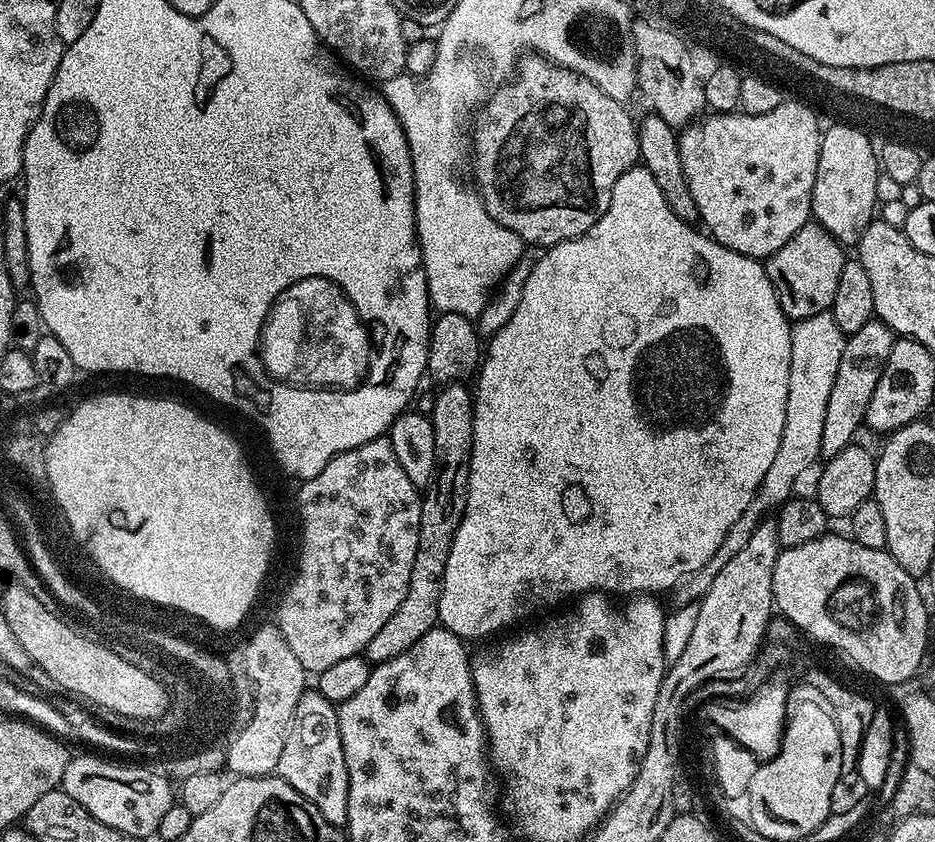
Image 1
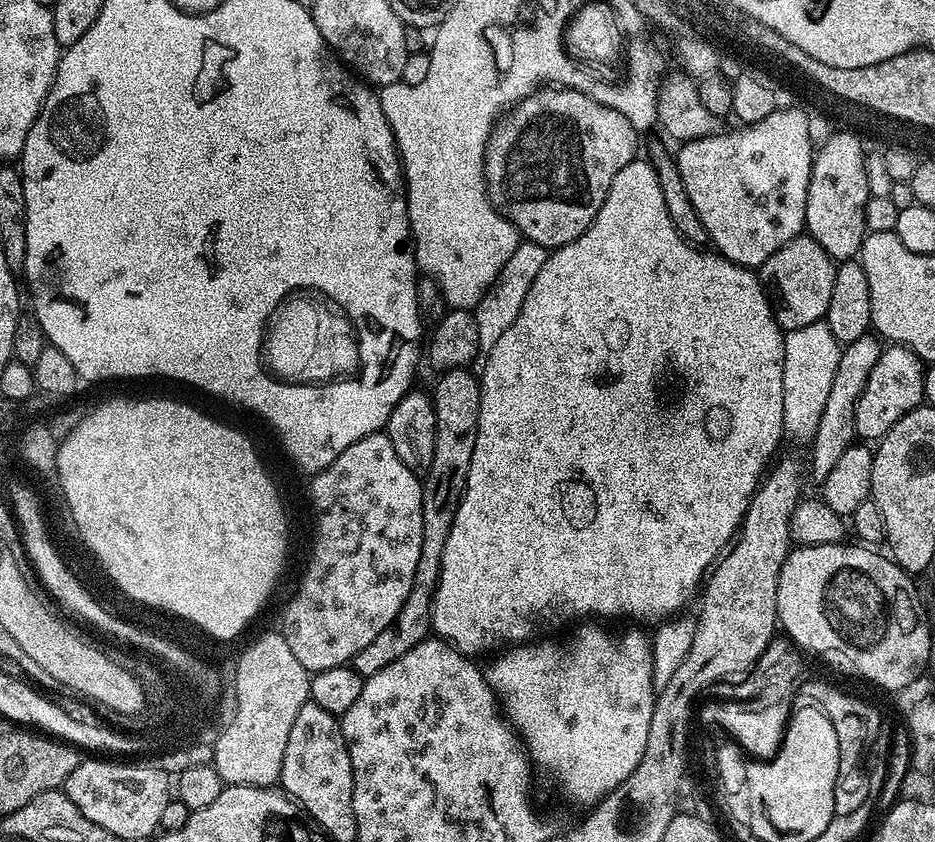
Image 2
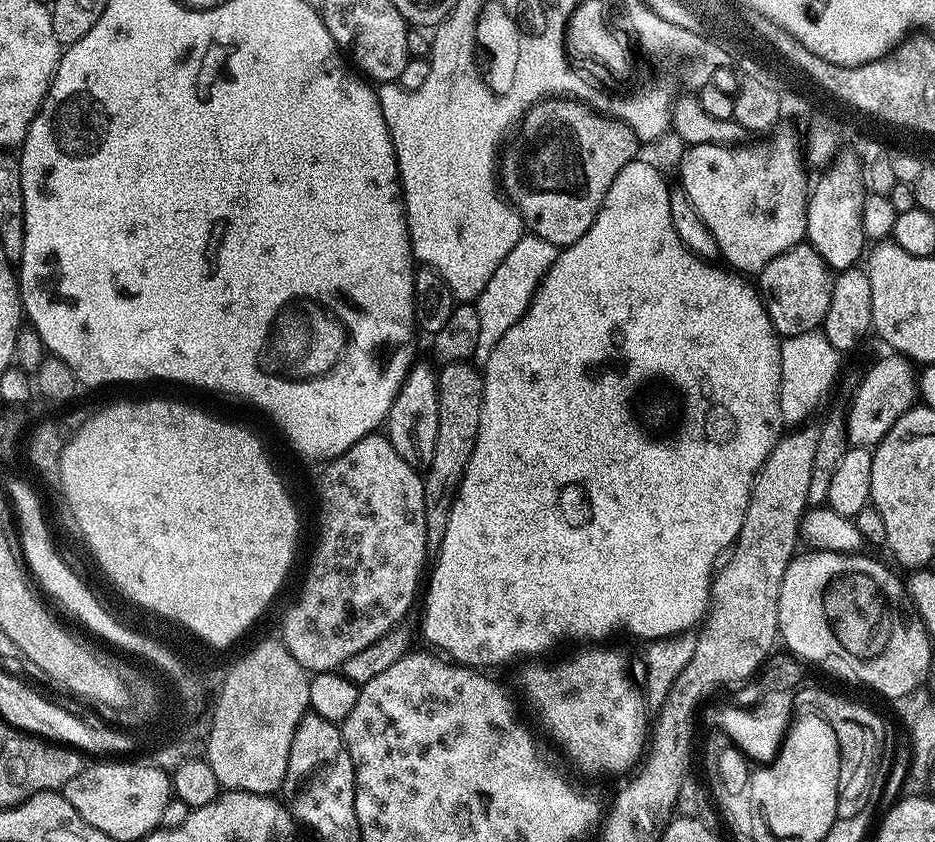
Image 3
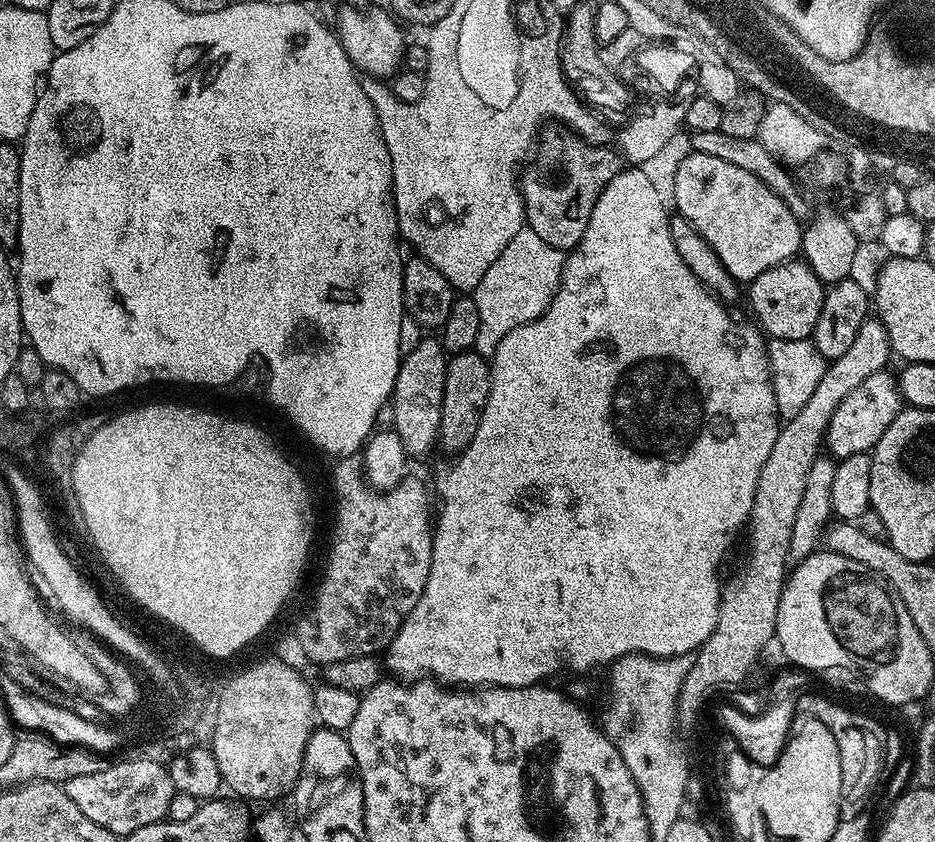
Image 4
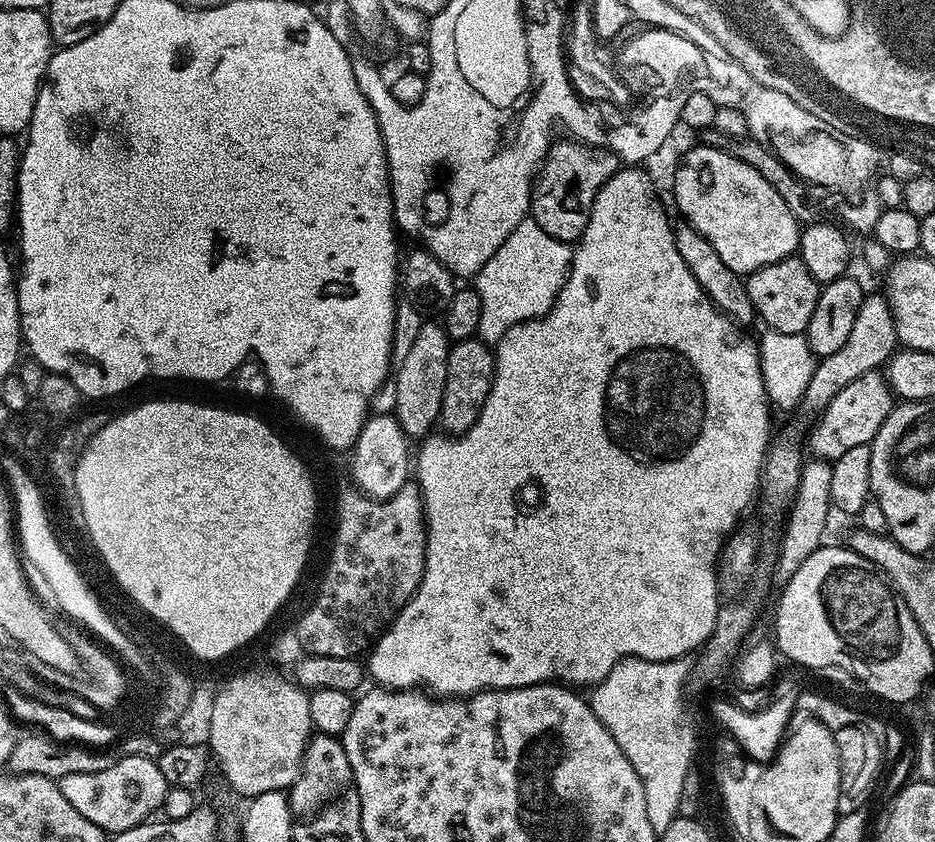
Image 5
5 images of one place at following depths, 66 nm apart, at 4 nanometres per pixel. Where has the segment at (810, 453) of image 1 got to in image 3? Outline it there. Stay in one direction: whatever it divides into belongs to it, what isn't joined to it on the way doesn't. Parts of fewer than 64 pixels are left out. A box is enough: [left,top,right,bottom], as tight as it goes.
[780,331,842,426]

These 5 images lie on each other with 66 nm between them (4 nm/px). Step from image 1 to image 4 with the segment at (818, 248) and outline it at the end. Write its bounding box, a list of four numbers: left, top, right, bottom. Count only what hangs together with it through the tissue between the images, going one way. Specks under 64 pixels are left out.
[746,259,826,340]

